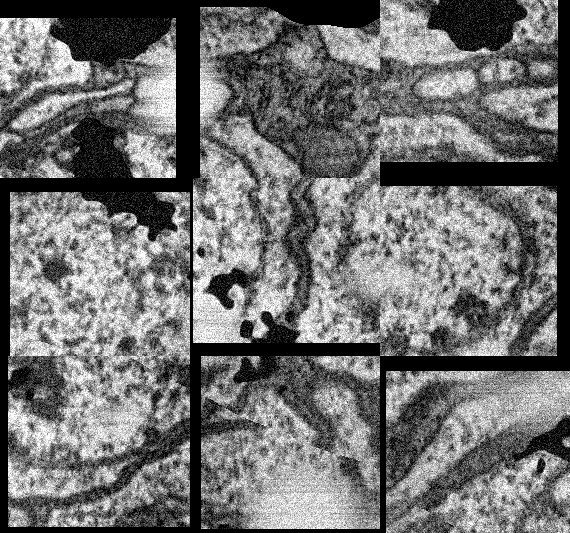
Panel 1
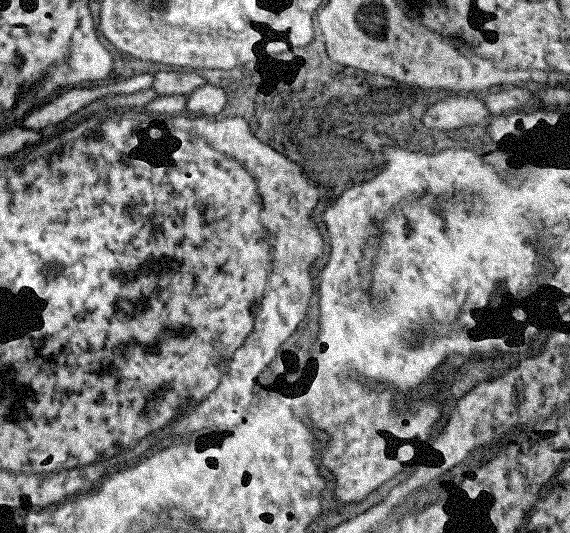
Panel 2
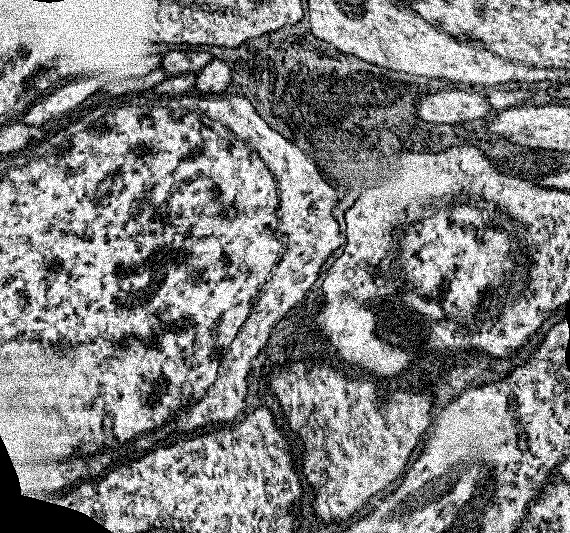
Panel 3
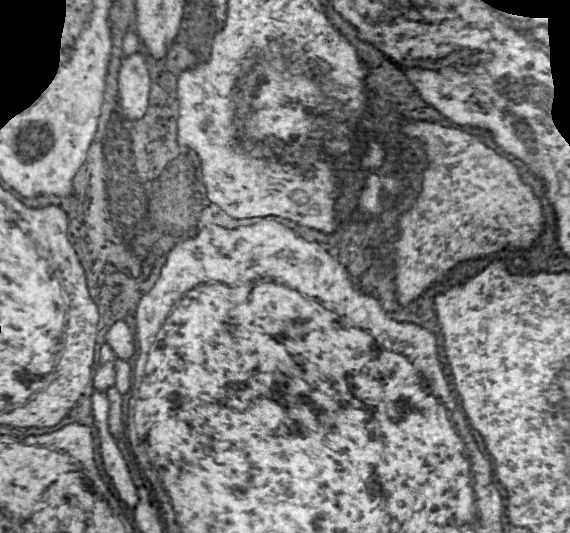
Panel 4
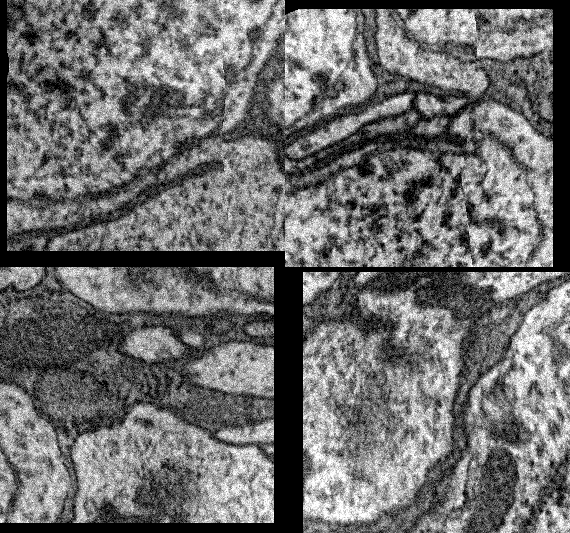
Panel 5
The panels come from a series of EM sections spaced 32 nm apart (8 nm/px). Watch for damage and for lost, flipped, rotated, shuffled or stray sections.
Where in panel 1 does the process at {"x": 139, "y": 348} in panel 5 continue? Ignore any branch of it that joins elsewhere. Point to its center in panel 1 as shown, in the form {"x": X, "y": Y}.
{"x": 441, "y": 85}

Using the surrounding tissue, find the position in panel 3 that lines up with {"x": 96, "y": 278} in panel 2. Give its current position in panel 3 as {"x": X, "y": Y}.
{"x": 98, "y": 272}

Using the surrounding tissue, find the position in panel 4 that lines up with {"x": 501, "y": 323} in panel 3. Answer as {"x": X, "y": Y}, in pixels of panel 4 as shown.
{"x": 338, "y": 61}

